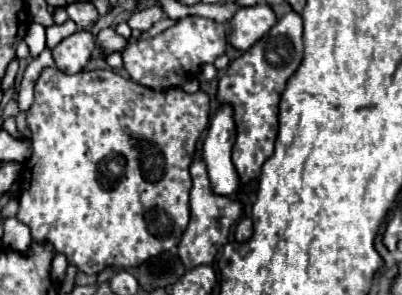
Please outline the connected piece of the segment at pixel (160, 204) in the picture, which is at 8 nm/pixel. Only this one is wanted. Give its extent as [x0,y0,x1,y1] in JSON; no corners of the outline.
[16,66,208,274]

